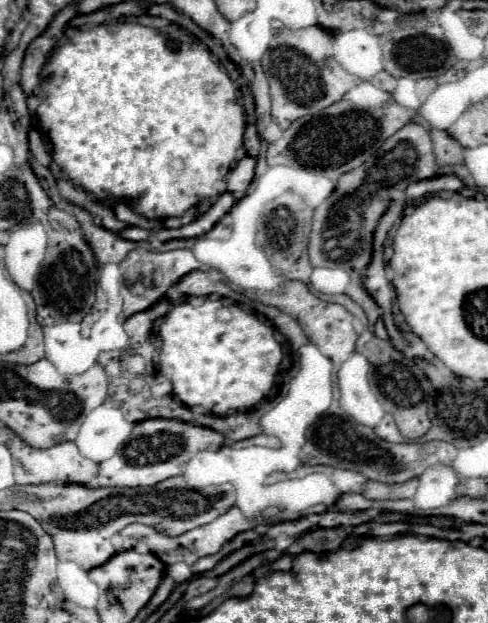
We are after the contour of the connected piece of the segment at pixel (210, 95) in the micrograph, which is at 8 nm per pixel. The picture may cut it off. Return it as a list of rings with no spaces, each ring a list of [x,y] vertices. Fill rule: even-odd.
[[[111,22],[111,24],[99,24],[95,30],[73,30],[71,36],[65,40],[63,46],[55,50],[55,56],[47,66],[43,68],[43,84],[39,86],[39,94],[43,98],[37,112],[45,112],[45,124],[47,124],[47,136],[53,144],[53,160],[61,166],[61,170],[69,176],[69,180],[83,188],[85,192],[105,190],[115,200],[129,200],[139,214],[145,218],[163,220],[169,216],[181,216],[191,206],[197,206],[197,200],[213,198],[215,196],[215,184],[219,180],[225,180],[227,172],[231,170],[237,148],[243,146],[243,132],[245,132],[245,112],[237,98],[237,88],[233,86],[231,78],[227,76],[224,67],[218,59],[203,48],[195,48],[187,42],[183,42],[183,28],[177,24],[167,26],[165,30],[143,26],[143,24],[131,24],[131,22]]]

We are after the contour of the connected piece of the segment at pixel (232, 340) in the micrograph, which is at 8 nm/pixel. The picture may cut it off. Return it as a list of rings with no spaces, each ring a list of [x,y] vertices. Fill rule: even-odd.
[[[209,296],[206,297],[205,302],[197,306],[189,302],[175,304],[171,312],[163,316],[157,336],[161,338],[159,372],[171,380],[173,394],[185,406],[199,406],[217,416],[225,416],[229,410],[249,410],[263,396],[267,396],[283,358],[281,344],[275,340],[273,328],[269,324],[261,322],[255,314],[239,310],[237,304],[227,304],[227,300],[214,296],[210,296],[210,300]],[[217,308],[227,308],[229,320],[217,320]]]

